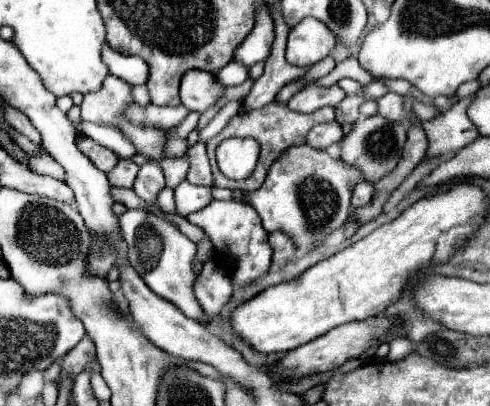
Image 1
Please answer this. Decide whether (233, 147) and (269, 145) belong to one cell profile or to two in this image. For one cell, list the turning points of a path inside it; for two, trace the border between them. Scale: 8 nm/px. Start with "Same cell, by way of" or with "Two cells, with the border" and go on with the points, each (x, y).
Two cells, with the border (251, 174), (255, 170), (259, 158), (259, 145), (255, 143), (255, 140), (253, 138), (233, 137), (225, 139), (216, 148), (215, 151)

